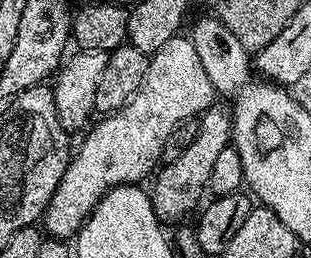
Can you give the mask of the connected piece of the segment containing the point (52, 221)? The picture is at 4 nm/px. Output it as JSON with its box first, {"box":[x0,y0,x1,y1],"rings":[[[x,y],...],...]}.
{"box":[42,34,216,241],"rings":[[[178,34],[169,41],[165,41],[165,45],[161,45],[161,49],[157,49],[154,55],[148,58],[145,81],[141,81],[135,96],[127,102],[122,111],[100,118],[103,120],[97,125],[95,123],[82,136],[84,137],[83,144],[80,147],[78,144],[74,148],[71,161],[67,164],[49,205],[43,210],[42,230],[48,236],[64,241],[78,235],[83,224],[91,216],[91,211],[105,197],[105,193],[115,187],[142,184],[144,182],[142,179],[147,174],[150,176],[160,166],[165,141],[169,141],[169,133],[173,133],[173,129],[177,129],[179,123],[202,115],[208,107],[212,106],[214,99],[211,98],[216,98],[216,95],[215,86],[205,74],[205,68],[201,66],[201,57],[197,57],[197,49],[191,43],[190,38]]]}

